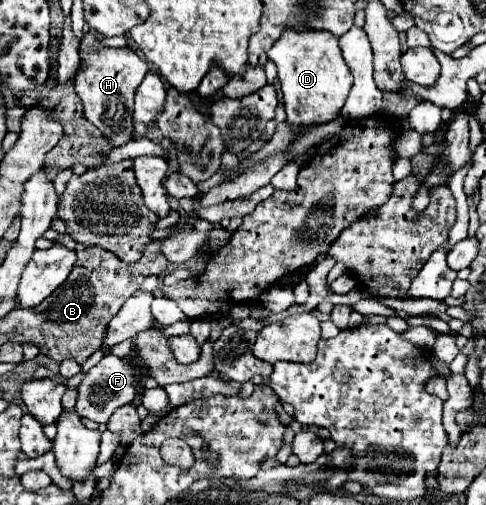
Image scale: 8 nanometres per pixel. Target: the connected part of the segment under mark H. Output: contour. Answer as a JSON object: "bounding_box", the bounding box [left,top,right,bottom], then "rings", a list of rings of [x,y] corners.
{"bounding_box":[75,33,147,147],"rings":[[[87,33],[81,43],[81,59],[87,61],[87,67],[75,75],[75,91],[83,101],[85,119],[101,129],[103,137],[109,139],[113,147],[129,143],[133,139],[133,97],[147,75],[147,63],[129,47],[101,47],[91,33]]]}

